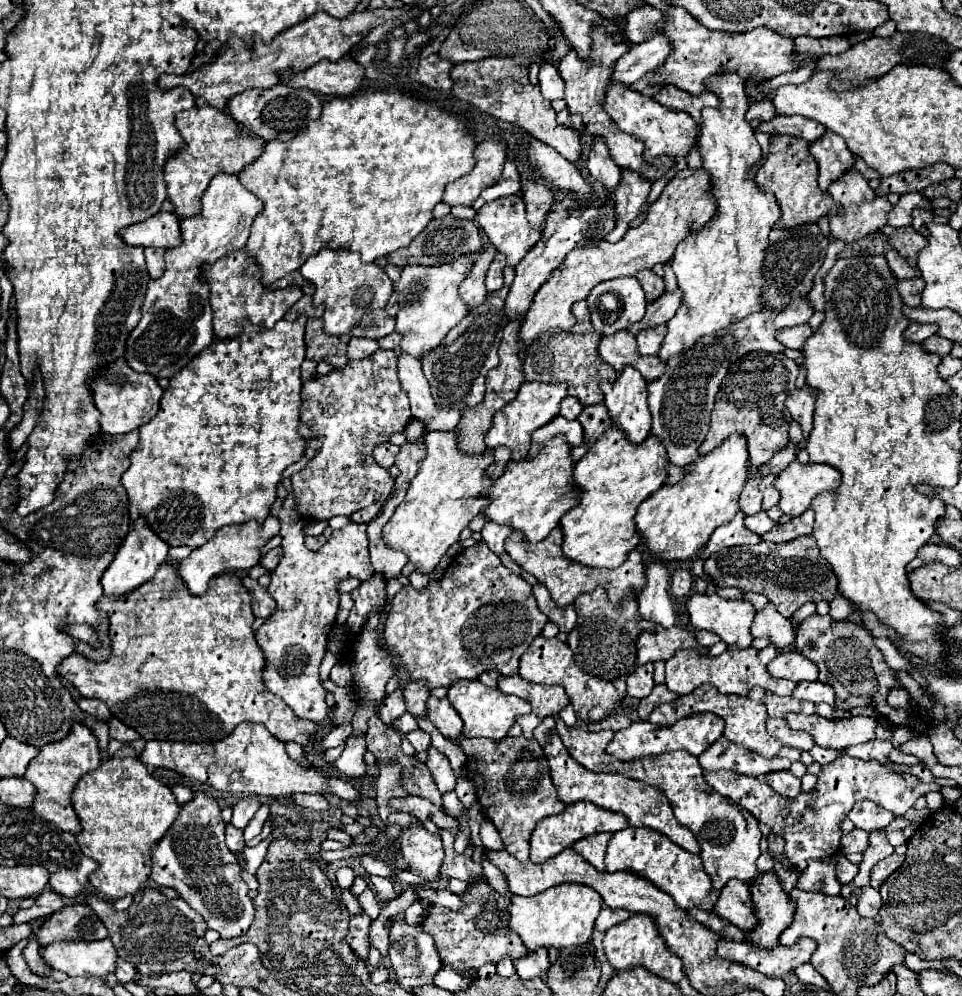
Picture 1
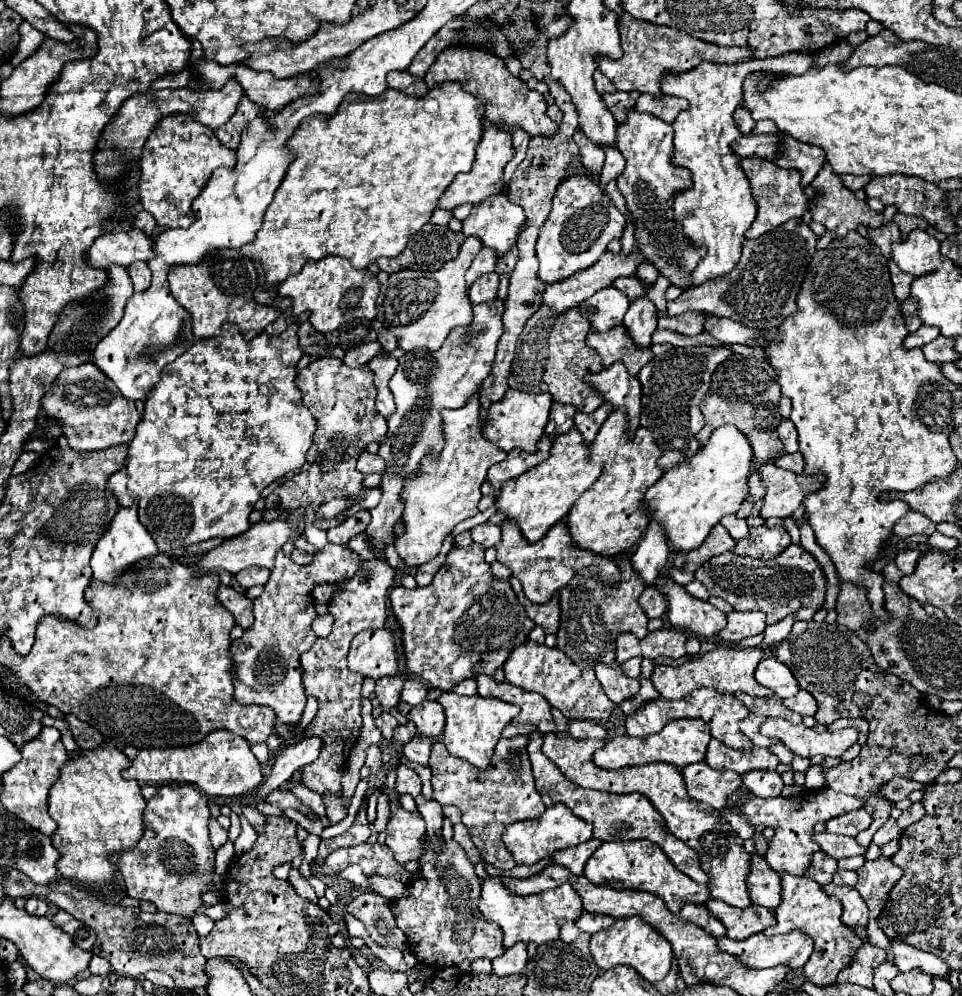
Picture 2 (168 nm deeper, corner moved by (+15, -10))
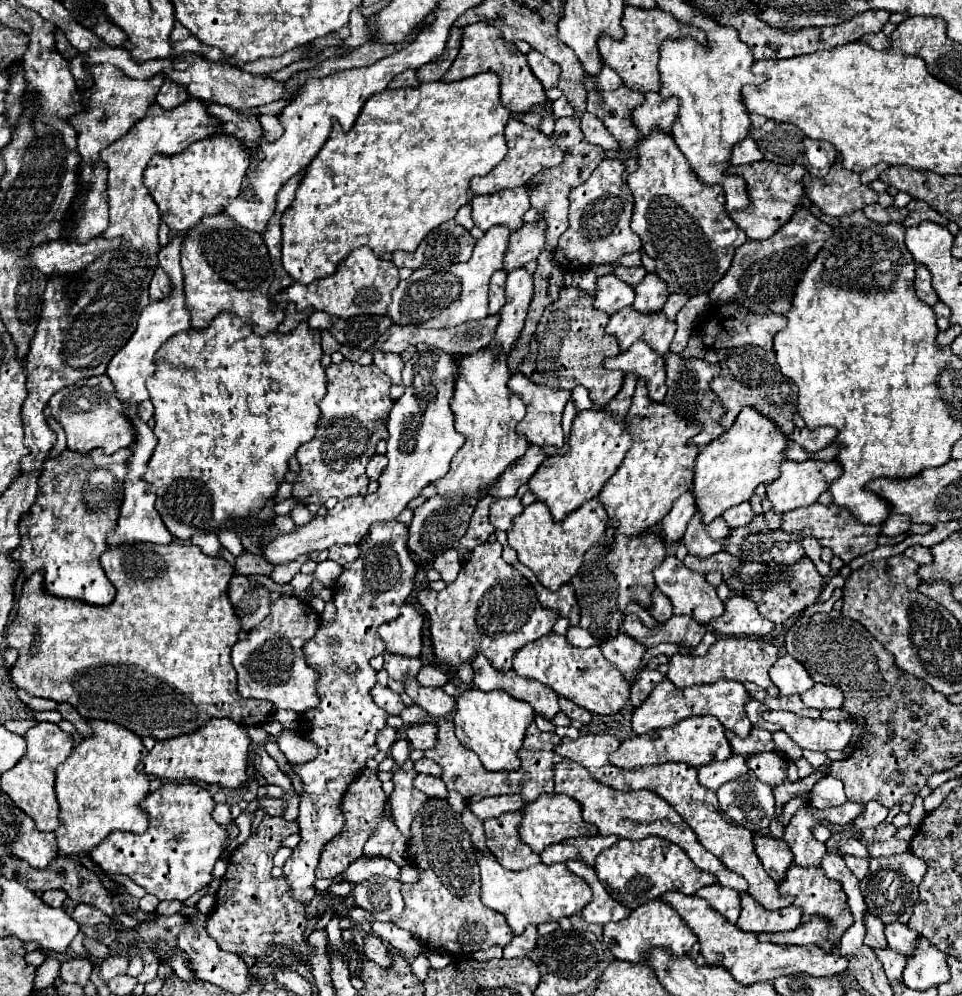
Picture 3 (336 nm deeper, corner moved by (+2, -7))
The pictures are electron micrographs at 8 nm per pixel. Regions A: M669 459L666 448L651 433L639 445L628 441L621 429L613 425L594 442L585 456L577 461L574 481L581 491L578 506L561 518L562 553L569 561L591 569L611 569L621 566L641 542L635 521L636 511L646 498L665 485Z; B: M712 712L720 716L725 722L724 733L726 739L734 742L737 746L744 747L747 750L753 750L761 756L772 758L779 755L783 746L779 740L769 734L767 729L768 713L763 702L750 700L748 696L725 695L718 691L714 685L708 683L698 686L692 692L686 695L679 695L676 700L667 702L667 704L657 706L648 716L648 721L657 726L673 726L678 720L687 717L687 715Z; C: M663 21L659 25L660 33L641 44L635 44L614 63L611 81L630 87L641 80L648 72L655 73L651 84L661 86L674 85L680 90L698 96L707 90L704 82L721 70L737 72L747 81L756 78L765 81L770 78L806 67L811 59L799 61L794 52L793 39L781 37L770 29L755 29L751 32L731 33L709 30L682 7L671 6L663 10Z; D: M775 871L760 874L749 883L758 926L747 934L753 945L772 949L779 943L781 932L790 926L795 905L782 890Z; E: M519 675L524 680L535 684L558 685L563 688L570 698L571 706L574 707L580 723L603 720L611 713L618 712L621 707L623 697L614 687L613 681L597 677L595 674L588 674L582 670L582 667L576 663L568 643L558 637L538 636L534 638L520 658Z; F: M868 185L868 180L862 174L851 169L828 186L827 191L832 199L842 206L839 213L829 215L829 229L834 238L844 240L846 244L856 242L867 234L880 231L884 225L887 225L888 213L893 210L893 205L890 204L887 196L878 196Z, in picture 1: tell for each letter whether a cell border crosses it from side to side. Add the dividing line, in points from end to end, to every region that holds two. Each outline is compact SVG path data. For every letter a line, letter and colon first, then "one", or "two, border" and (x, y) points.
A: one
B: one
C: two, border (659, 33), (670, 42), (670, 53), (654, 71)
D: one
E: one
F: one

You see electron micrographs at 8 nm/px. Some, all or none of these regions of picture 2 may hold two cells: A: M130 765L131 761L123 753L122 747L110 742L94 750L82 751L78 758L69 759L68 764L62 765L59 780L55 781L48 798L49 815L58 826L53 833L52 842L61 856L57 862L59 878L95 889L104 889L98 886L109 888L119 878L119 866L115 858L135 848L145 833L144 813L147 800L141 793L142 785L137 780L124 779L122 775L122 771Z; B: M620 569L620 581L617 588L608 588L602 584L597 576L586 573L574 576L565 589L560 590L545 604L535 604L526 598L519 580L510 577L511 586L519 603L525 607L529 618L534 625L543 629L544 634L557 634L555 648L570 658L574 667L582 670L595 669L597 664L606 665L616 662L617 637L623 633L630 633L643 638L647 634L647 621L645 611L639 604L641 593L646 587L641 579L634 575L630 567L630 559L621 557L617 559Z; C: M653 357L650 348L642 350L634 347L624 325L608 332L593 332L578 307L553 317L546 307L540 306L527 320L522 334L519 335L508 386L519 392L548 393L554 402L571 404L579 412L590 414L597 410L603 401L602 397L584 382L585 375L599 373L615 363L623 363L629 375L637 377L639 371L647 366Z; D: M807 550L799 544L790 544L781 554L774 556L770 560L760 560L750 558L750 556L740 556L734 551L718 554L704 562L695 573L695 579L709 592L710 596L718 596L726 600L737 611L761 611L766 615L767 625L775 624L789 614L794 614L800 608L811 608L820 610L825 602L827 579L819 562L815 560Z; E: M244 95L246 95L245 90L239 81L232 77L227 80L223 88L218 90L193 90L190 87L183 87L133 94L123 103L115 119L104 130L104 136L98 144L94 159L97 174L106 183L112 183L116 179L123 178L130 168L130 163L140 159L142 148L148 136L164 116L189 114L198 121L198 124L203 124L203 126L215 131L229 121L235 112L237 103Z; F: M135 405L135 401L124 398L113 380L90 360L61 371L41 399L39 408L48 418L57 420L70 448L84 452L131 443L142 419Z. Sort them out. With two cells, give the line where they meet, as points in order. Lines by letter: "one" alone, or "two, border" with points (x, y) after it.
A: one
B: two, border (557, 594), (560, 614), (556, 633)
C: two, border (590, 331), (585, 337), (585, 342), (600, 358), (603, 368)
D: one
E: one
F: one

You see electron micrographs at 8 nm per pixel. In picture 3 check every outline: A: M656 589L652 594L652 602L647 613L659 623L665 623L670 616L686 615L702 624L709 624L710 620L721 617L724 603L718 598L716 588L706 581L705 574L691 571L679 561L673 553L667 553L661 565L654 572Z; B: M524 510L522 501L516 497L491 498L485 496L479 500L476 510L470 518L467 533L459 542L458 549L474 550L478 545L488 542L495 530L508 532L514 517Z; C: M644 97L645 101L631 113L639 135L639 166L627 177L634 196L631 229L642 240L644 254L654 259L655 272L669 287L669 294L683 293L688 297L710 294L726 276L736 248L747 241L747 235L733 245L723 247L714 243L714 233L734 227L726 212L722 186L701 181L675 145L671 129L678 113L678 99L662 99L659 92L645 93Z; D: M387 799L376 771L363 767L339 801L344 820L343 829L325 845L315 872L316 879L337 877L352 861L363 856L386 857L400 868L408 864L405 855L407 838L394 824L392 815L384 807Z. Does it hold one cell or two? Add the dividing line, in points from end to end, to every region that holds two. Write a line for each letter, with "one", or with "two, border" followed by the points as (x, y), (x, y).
A: two, border (657, 587), (670, 601), (673, 615)
B: two, border (494, 499), (489, 504), (488, 519), (495, 529)
C: two, border (670, 134), (655, 130), (639, 140)
D: two, border (383, 806), (376, 828), (363, 845), (363, 855)

